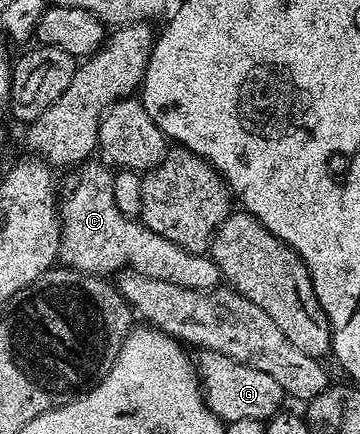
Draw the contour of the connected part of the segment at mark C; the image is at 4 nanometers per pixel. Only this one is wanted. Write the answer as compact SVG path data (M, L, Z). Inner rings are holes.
M103 162L91 163L72 167L57 188L61 221L59 260L66 267L98 278L107 278L110 272L115 274L128 268L161 282L173 282L202 292L220 287L219 268L210 255L187 252L181 245L147 229L138 219L122 213L114 201L112 169Z

